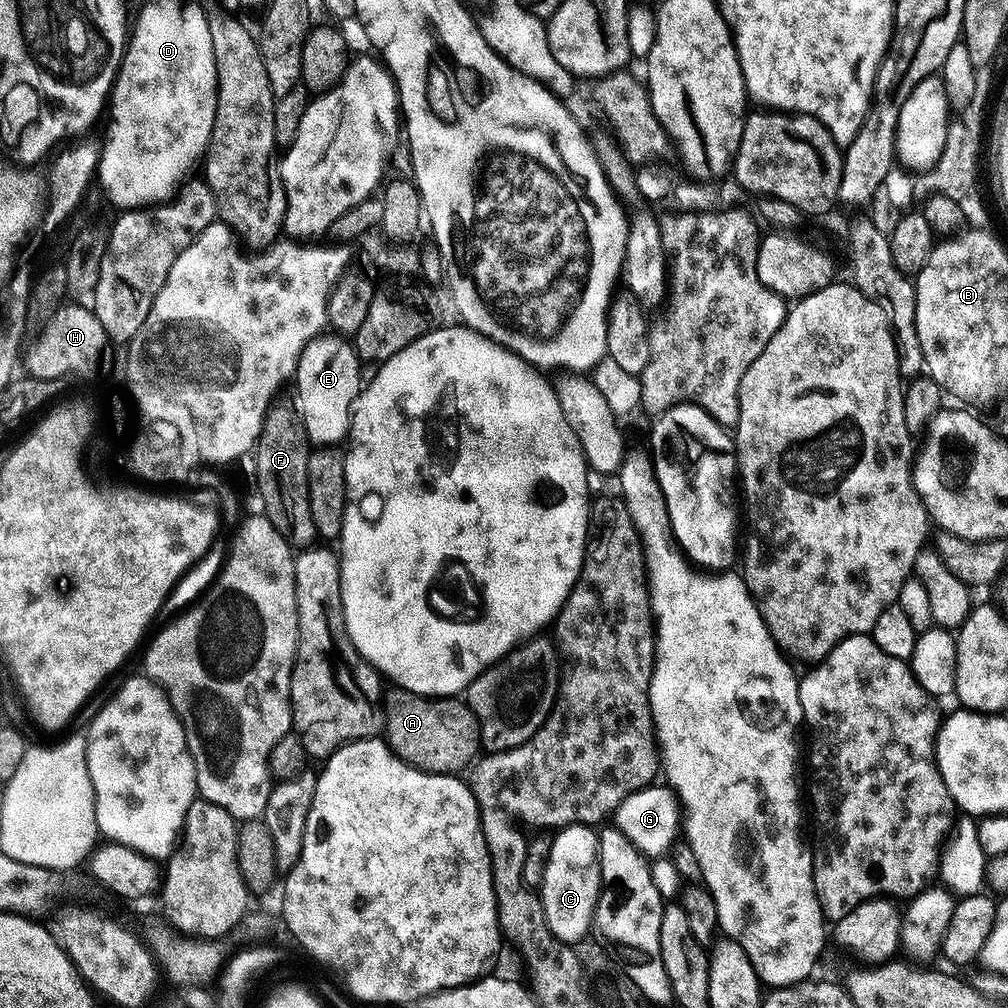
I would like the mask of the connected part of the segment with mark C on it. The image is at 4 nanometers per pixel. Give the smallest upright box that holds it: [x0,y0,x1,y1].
[538,824,600,946]

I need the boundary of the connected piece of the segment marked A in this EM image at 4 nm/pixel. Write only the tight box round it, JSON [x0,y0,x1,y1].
[385,690,481,775]

